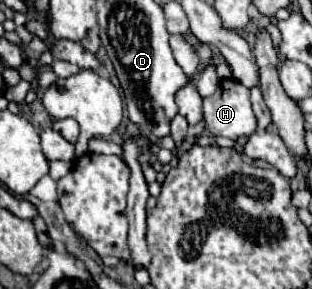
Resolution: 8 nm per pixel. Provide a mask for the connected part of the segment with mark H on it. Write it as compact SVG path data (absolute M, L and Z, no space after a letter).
M223 79L211 97L203 99L205 127L215 137L249 137L257 129L257 121L249 101L249 89L235 79Z

